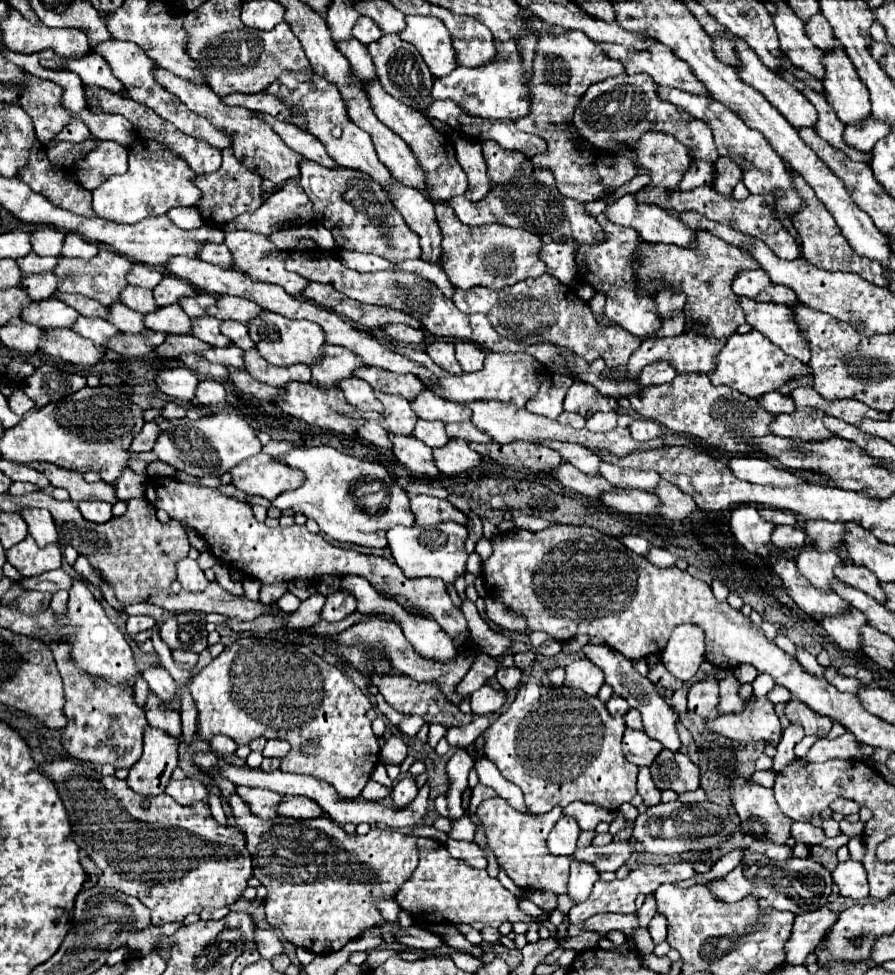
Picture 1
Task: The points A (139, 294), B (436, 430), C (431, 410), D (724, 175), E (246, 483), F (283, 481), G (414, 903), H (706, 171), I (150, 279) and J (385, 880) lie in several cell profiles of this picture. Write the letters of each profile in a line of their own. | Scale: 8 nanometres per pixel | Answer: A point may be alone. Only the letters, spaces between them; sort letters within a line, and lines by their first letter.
A
B
C
D
E F
G
H
I
J

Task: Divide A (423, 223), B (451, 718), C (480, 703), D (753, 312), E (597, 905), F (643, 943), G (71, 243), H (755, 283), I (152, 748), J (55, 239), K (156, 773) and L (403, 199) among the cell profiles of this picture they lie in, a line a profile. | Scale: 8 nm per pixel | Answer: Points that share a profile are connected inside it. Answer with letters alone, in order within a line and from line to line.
A L
B
C
D
E
F
G
H
I K
J

